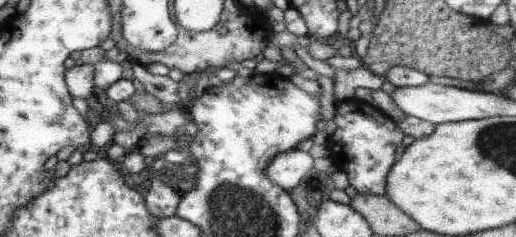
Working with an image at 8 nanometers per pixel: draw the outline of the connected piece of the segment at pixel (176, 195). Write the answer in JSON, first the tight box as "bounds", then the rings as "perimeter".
{"bounds":[145,172,182,218],"perimeter":[[[153,172],[149,178],[152,184],[145,196],[147,211],[158,218],[175,217],[182,192],[162,181],[160,173]]]}

